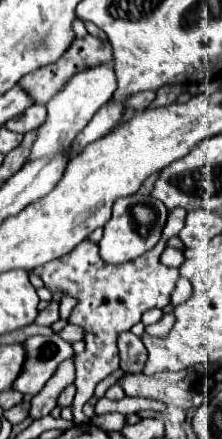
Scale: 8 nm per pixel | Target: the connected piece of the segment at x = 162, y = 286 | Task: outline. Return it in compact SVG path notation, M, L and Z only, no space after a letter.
M172 209L168 213L168 223L162 231L158 245L154 245L150 253L144 253L142 257L136 257L134 261L128 261L122 265L110 265L102 261L102 257L98 255L98 245L86 239L64 257L54 259L30 271L30 275L38 275L52 293L62 293L64 297L74 297L78 301L68 317L68 323L74 323L86 329L86 349L82 355L76 355L76 381L74 381L76 397L72 403L74 423L90 421L82 413L84 403L94 395L94 387L102 379L118 371L118 361L120 361L118 347L116 347L118 333L128 331L132 325L136 325L144 311L154 307L164 309L170 303L170 293L174 291L180 275L178 275L178 269L170 269L162 265L158 257L166 247L166 241L180 233L184 221L186 221L186 209Z

